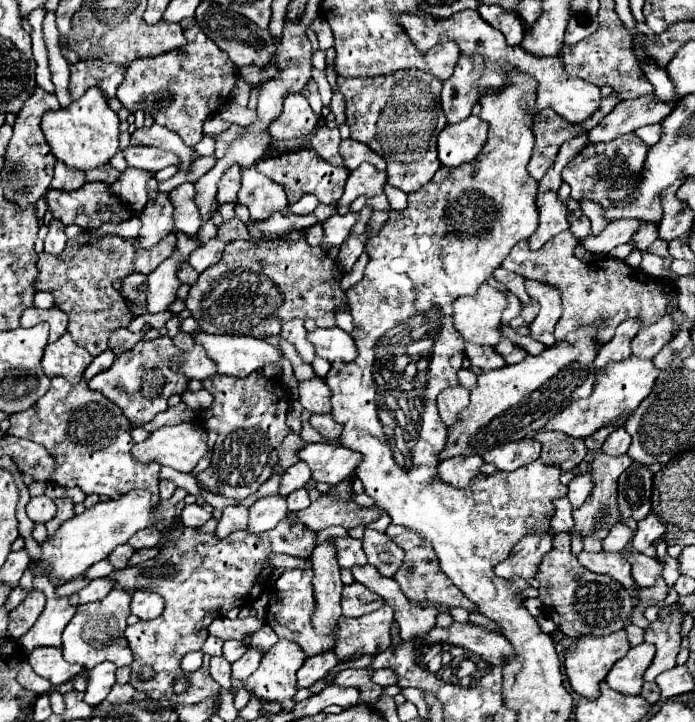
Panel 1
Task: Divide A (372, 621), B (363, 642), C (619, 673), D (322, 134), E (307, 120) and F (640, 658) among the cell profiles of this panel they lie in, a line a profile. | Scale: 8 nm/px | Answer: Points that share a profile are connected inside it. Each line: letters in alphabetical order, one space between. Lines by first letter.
A B
C F
D
E

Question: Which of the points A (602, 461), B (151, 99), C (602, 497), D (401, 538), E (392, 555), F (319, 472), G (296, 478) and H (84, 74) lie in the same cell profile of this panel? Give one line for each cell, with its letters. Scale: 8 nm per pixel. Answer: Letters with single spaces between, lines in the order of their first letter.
A C
B
D
E
F
G
H

